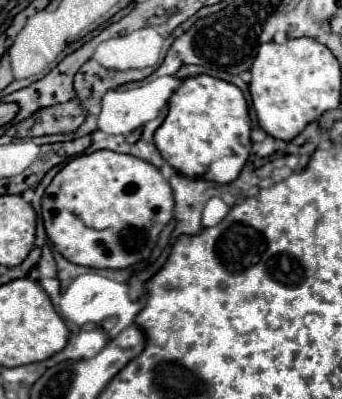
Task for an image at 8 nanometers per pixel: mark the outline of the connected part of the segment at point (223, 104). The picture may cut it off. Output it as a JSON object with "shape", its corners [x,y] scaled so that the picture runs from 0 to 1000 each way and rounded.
{"shape":[[[623,190],[547,195],[500,241],[482,306],[453,331],[453,366],[477,401],[553,446],[670,461],[693,451],[734,381],[734,296],[711,231]]]}

